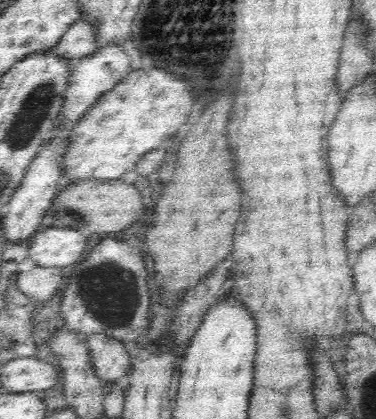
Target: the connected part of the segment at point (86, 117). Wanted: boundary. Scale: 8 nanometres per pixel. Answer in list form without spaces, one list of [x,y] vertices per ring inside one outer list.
[[[157,67],[130,71],[89,107],[72,127],[62,163],[60,187],[89,179],[115,180],[172,136],[188,118],[195,99],[187,79]]]

